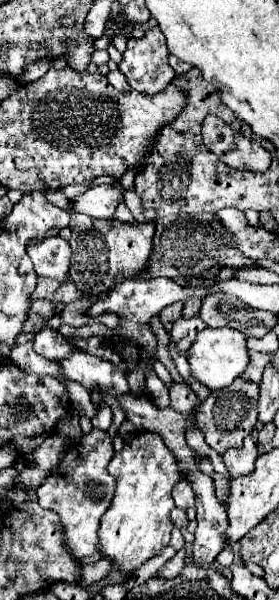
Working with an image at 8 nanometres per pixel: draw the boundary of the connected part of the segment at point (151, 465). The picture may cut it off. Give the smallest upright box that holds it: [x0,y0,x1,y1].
[98,431,182,577]

